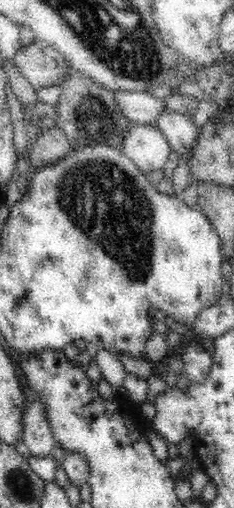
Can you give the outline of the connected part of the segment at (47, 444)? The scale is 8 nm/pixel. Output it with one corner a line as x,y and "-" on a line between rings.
41,397
29,402
24,415
23,442
34,457
50,456
55,444
46,406

